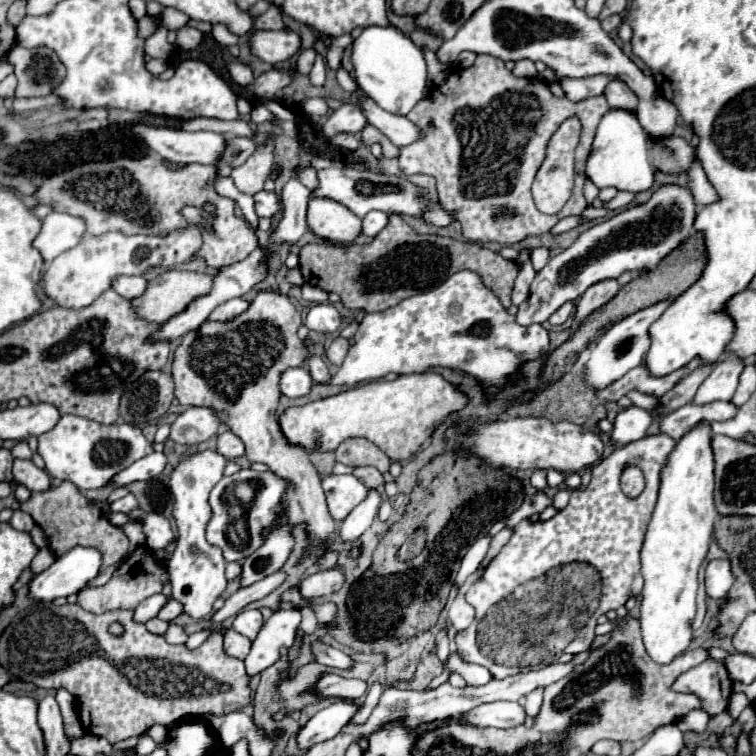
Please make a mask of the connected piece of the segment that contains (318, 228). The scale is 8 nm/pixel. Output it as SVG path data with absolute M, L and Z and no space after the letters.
M310 198L306 224L316 236L332 242L352 242L362 230L362 220L358 216L328 198Z

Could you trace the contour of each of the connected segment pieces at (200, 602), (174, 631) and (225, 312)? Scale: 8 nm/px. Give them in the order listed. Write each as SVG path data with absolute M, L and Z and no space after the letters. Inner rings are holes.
M212 450L192 452L180 460L180 464L174 468L170 476L170 492L174 496L174 518L178 526L176 550L168 562L172 598L182 604L184 614L196 620L208 618L212 614L212 606L216 598L224 592L226 582L228 582L224 576L226 562L222 558L220 548L210 546L204 536L204 528L212 516L208 494L216 486L216 482L222 478L226 462L228 460L222 454L212 452Z
M170 624L170 628L168 628L168 632L166 632L166 642L168 644L184 644L186 642L186 634L184 634L184 630L180 628L180 626L176 626L176 624Z
M232 298L224 304L220 304L212 314L210 314L210 320L220 320L220 322L226 322L226 320L232 320L236 316L240 316L242 312L246 312L246 308L250 308L250 302L246 302L244 298Z

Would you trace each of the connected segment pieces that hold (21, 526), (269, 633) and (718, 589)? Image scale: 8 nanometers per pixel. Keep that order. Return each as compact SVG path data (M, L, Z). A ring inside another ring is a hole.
M16 510L16 512L12 514L10 524L12 524L16 530L20 530L20 532L30 532L30 530L34 528L34 520L32 520L32 516L26 514L26 512L22 512L22 510Z
M278 610L270 616L258 638L252 642L248 658L244 660L250 676L256 676L258 672L272 666L280 658L280 650L292 646L300 620L302 616L298 610Z
M728 558L722 560L712 560L706 566L706 594L710 598L724 598L726 592L732 588L734 584L734 576L730 570L730 562Z

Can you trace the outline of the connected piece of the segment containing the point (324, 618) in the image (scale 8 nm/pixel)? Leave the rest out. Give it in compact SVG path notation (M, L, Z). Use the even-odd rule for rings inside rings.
M310 606L310 608L316 612L316 618L324 624L330 624L336 612L336 606Z

